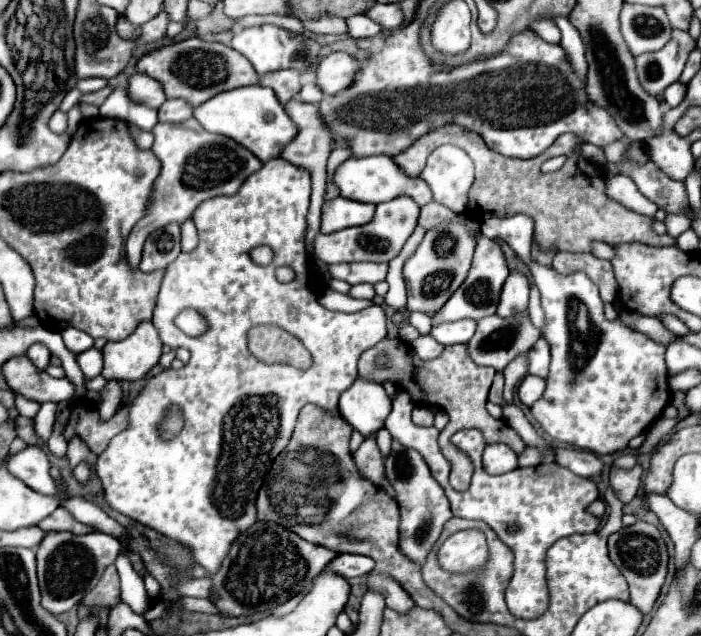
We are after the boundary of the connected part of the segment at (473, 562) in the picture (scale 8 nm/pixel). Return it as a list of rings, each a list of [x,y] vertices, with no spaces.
[[[480,530],[456,532],[438,550],[438,564],[446,572],[478,572],[486,560],[488,548]]]

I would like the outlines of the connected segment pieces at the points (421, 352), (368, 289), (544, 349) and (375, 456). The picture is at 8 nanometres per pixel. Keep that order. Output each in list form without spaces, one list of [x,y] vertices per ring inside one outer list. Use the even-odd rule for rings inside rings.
[[[430,334],[428,336],[420,336],[418,340],[412,342],[412,350],[418,354],[418,358],[422,360],[434,360],[442,354],[444,346],[440,342],[436,342]]]
[[[356,284],[356,286],[350,288],[348,296],[352,296],[352,298],[372,300],[372,298],[374,298],[374,286],[372,286],[372,284]]]
[[[540,338],[532,350],[530,350],[530,374],[546,378],[548,376],[548,366],[550,366],[550,348],[544,338]]]
[[[376,434],[368,436],[362,442],[360,450],[354,452],[354,462],[356,462],[362,476],[372,480],[376,486],[384,488],[388,492],[388,496],[392,496],[396,500],[396,490],[392,488],[392,484],[386,480],[386,474],[384,474],[384,458],[382,458],[380,448],[376,444]]]

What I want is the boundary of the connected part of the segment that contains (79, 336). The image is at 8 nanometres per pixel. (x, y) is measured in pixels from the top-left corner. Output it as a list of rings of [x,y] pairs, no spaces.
[[[66,328],[62,332],[62,338],[64,338],[66,348],[70,352],[74,352],[74,354],[79,354],[80,352],[84,352],[84,350],[92,348],[92,344],[94,344],[94,338],[88,336],[86,332],[78,330],[78,328]]]

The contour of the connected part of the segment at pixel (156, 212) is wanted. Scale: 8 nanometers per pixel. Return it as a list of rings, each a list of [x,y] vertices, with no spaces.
[[[196,120],[182,124],[164,124],[154,126],[154,146],[152,152],[162,164],[160,176],[154,182],[154,192],[148,204],[148,214],[132,228],[126,240],[126,260],[132,270],[140,264],[140,252],[144,240],[156,228],[170,222],[184,222],[192,216],[196,206],[202,200],[214,196],[232,196],[238,192],[242,182],[262,168],[262,162],[244,146],[236,144],[232,138],[206,132]]]

